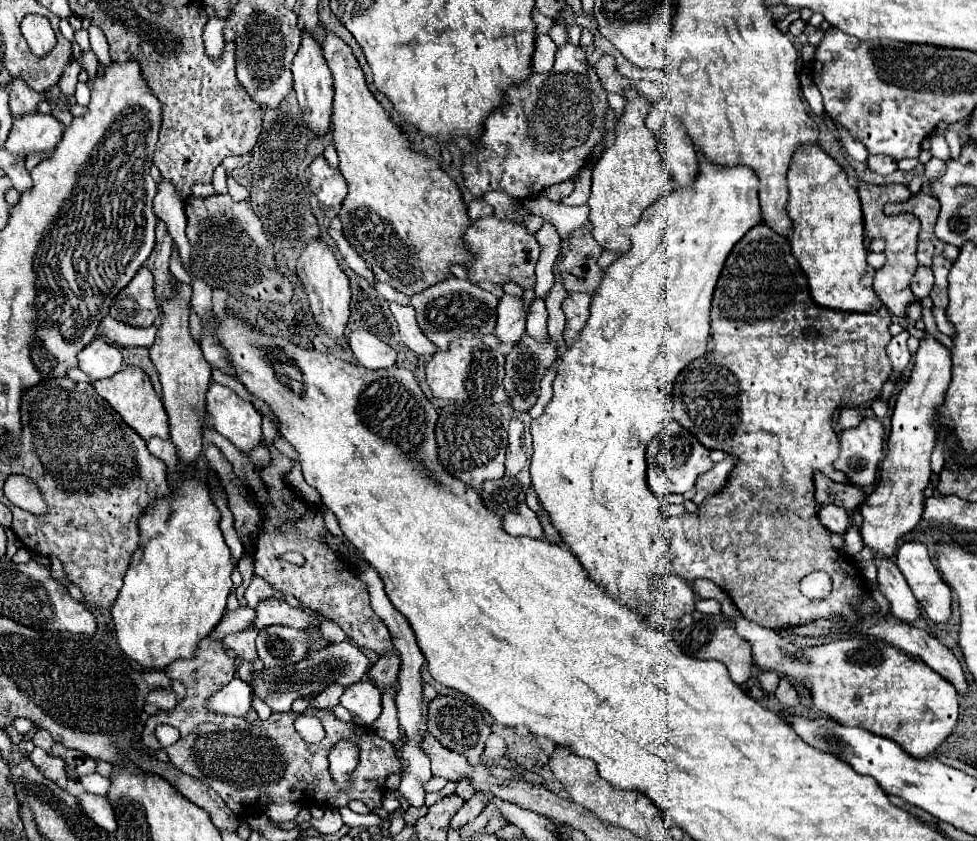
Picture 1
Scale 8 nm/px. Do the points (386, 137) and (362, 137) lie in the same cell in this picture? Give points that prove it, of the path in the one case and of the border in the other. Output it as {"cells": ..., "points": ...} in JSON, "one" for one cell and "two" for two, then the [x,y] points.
{"cells":"one","points":[[374,139]]}

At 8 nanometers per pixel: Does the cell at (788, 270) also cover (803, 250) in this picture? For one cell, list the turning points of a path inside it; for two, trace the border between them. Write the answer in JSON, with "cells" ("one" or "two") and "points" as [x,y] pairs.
{"cells":"two","points":[[788,238],[791,242],[792,254],[806,275],[812,300],[822,308],[839,310],[845,313],[856,313]]}

